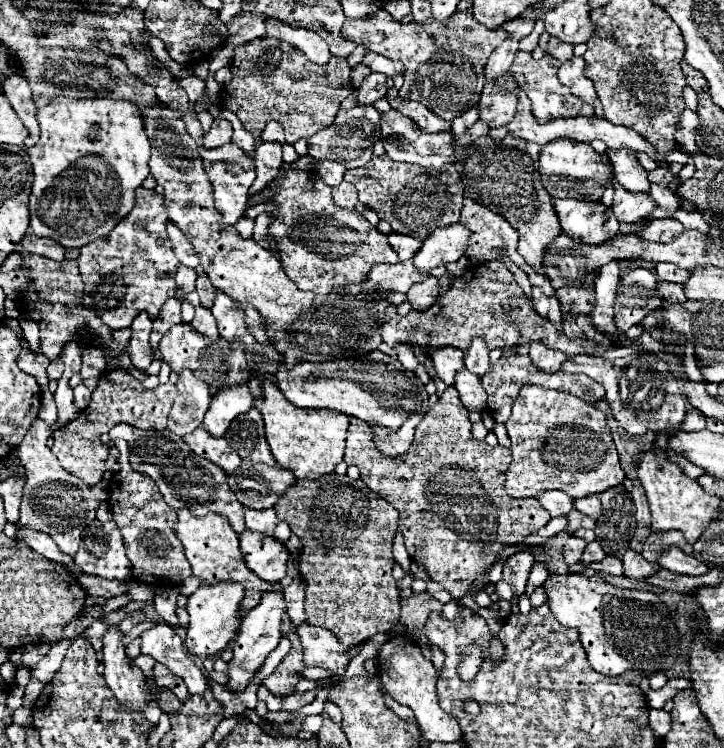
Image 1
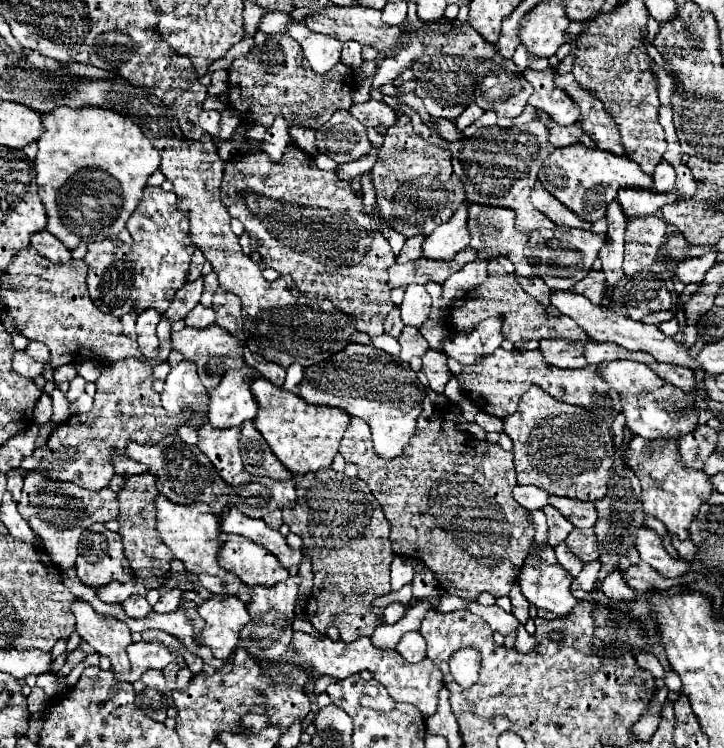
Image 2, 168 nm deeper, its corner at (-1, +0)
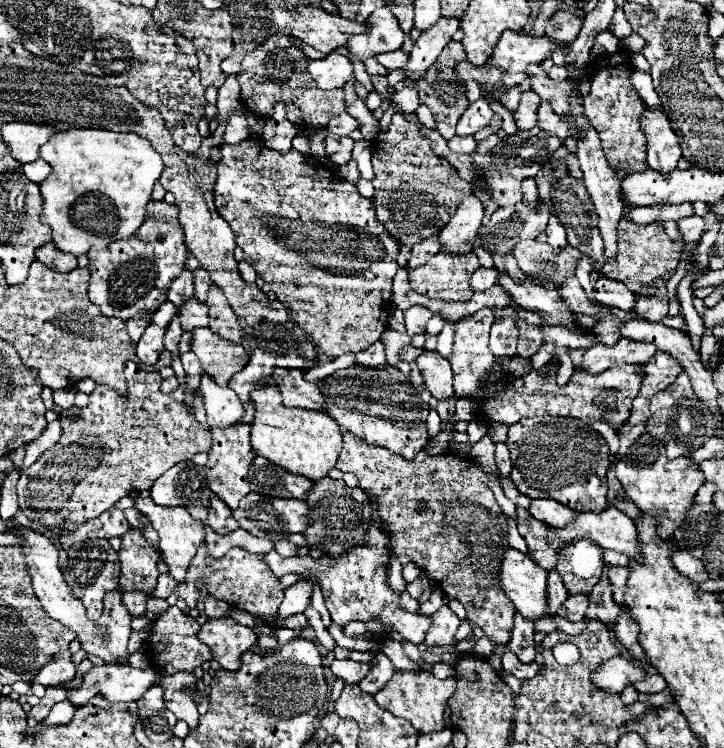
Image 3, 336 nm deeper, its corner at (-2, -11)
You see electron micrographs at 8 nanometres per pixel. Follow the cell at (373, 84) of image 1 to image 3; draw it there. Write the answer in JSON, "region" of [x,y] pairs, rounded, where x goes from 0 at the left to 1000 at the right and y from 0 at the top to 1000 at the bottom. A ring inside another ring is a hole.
{"region":[[[609,23],[601,36],[593,36],[581,44],[581,49],[573,55],[570,68],[565,74],[559,95],[590,95],[612,63],[623,55],[626,44],[634,39],[634,28],[626,23]]]}

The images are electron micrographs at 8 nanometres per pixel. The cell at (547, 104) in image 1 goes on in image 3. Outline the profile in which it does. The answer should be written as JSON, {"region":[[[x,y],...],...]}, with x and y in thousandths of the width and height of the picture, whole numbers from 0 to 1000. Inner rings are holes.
{"region":[[[747,138],[742,156],[744,156],[744,170],[753,172],[753,175],[758,175],[758,178],[764,178],[764,180],[769,180],[775,189],[786,180],[786,164],[783,164],[783,159],[778,154],[767,154],[761,148],[758,138]]]}

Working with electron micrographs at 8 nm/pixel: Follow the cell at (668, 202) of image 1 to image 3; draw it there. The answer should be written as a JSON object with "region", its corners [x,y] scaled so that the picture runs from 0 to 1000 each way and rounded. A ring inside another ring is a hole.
{"region":[[[891,140],[891,148],[885,154],[885,172],[894,183],[896,223],[905,229],[930,229],[941,213],[941,197],[916,146]]]}

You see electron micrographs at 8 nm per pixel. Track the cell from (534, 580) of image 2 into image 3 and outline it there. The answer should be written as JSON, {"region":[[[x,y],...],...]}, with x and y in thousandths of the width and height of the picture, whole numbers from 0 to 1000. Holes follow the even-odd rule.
{"region":[[[700,734],[689,758],[689,785],[728,828],[753,825],[756,763],[720,737]]]}

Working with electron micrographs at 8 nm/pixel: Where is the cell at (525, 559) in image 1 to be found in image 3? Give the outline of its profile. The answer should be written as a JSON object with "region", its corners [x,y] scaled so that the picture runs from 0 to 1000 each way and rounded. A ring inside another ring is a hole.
{"region":[[[711,822],[711,838],[706,849],[703,868],[722,884],[736,886],[739,884],[739,857],[736,857],[736,828],[722,828],[722,822]]]}

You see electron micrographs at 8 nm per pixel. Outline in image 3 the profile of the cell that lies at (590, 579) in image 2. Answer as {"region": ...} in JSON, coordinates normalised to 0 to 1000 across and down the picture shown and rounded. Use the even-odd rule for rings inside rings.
{"region":[[[789,795],[772,811],[769,822],[778,825],[778,828],[783,828],[783,830],[789,830],[789,833],[797,833],[797,830],[805,830],[808,828],[811,809],[814,809],[814,801],[811,798],[805,798],[805,795]]]}

